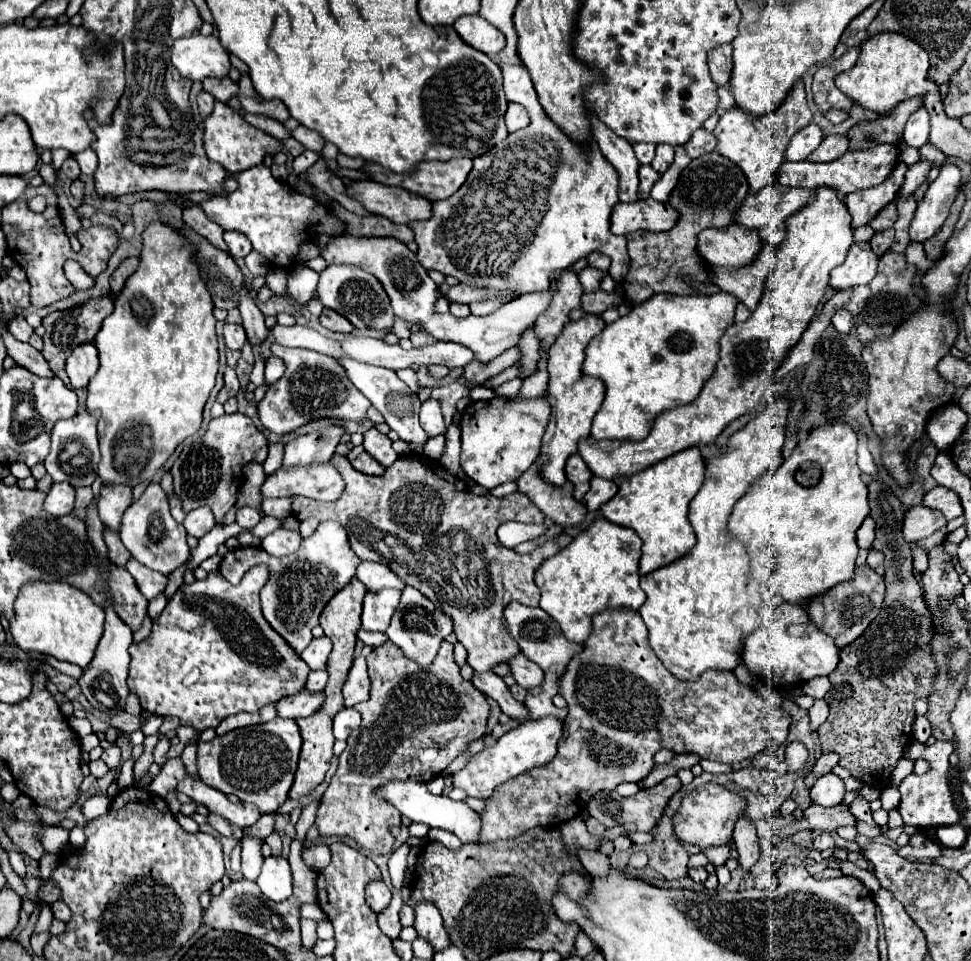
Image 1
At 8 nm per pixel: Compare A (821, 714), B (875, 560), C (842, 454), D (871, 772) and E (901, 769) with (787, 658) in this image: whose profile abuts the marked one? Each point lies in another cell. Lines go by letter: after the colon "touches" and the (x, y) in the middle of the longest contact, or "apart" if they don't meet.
A: apart
B: apart
C: touches (794, 603)
D: touches (837, 663)
E: apart

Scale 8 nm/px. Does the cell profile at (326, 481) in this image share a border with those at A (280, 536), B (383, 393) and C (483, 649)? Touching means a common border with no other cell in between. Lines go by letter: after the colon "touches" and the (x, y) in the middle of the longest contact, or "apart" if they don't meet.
A: apart
B: apart
C: touches (324, 500)

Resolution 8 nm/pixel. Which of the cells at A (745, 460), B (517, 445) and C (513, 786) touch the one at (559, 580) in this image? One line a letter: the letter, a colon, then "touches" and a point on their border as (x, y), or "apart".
A: touches (642, 591)
B: apart
C: touches (605, 610)

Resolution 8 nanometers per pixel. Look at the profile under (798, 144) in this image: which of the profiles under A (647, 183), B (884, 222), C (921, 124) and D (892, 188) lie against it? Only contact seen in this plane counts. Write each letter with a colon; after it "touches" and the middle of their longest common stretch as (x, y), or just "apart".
A: apart
B: apart
C: apart
D: apart

